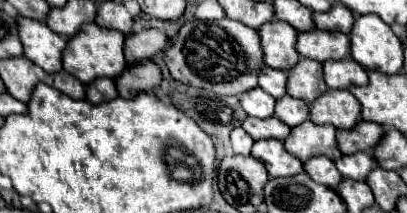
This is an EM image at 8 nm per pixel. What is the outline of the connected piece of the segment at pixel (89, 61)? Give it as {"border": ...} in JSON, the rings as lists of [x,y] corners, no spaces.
{"border":[[[82,24],[80,30],[74,34],[74,38],[68,40],[64,52],[62,52],[62,68],[78,78],[82,84],[92,82],[98,76],[106,78],[116,78],[124,72],[126,60],[124,60],[124,34],[118,30],[102,28],[98,24]]]}

